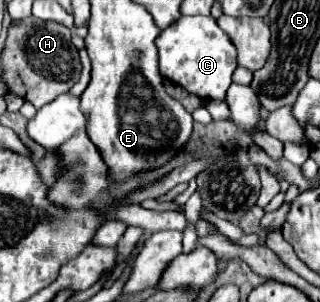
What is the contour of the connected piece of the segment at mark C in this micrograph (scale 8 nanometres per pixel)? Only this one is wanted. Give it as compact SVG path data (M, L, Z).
M180 16L172 26L162 30L156 38L156 48L164 78L204 100L224 102L224 94L232 84L232 72L238 66L236 48L212 16Z

